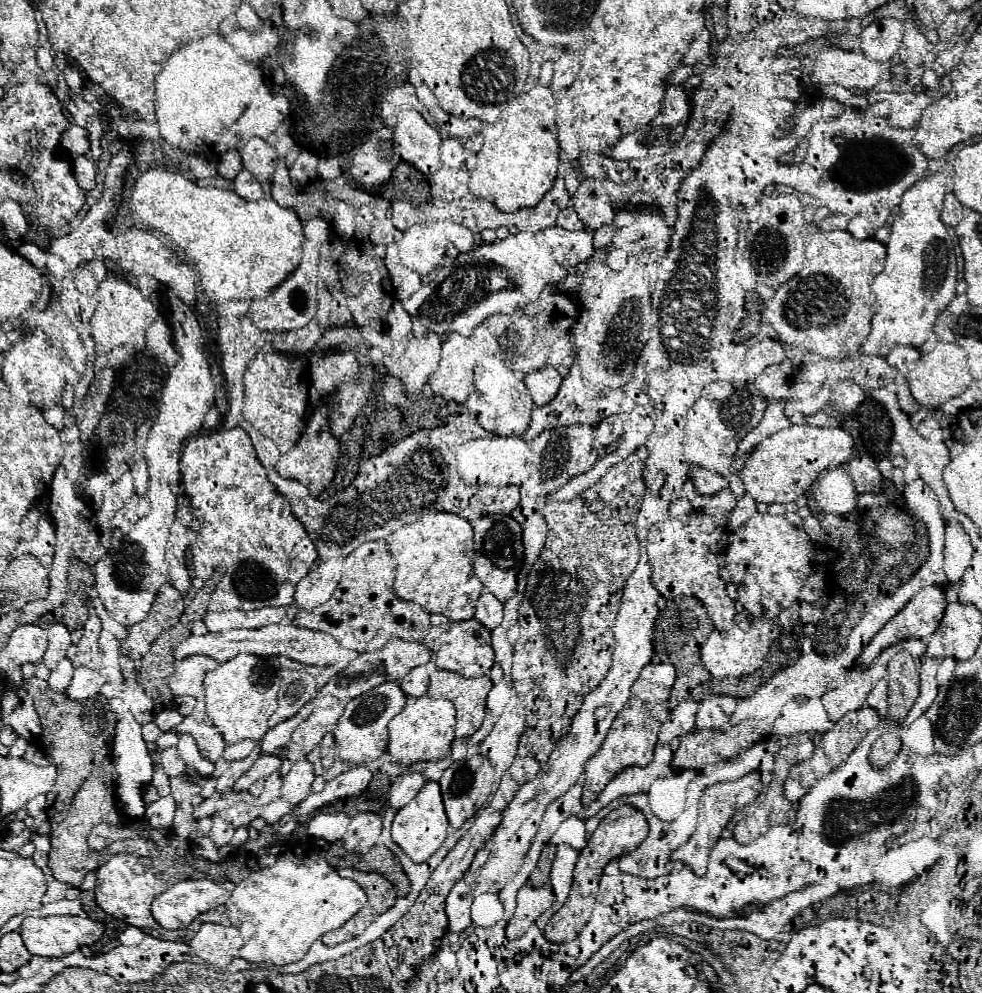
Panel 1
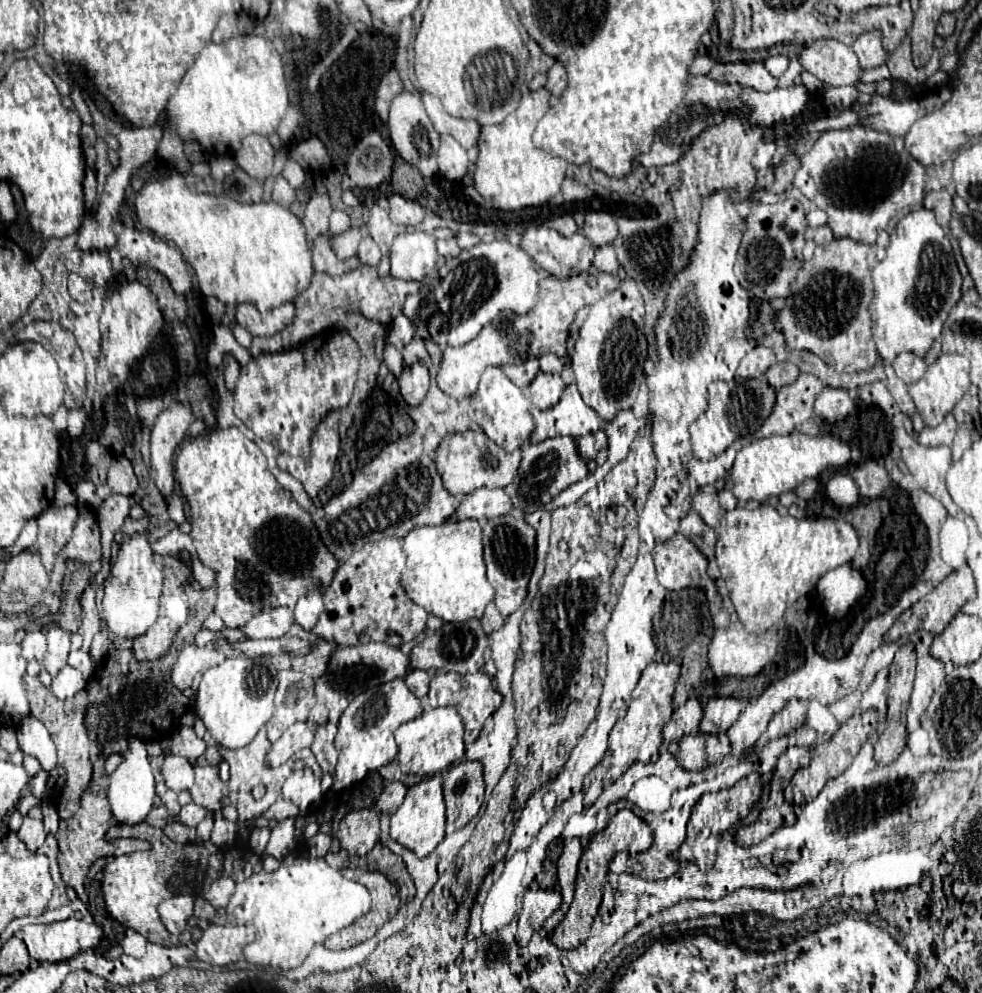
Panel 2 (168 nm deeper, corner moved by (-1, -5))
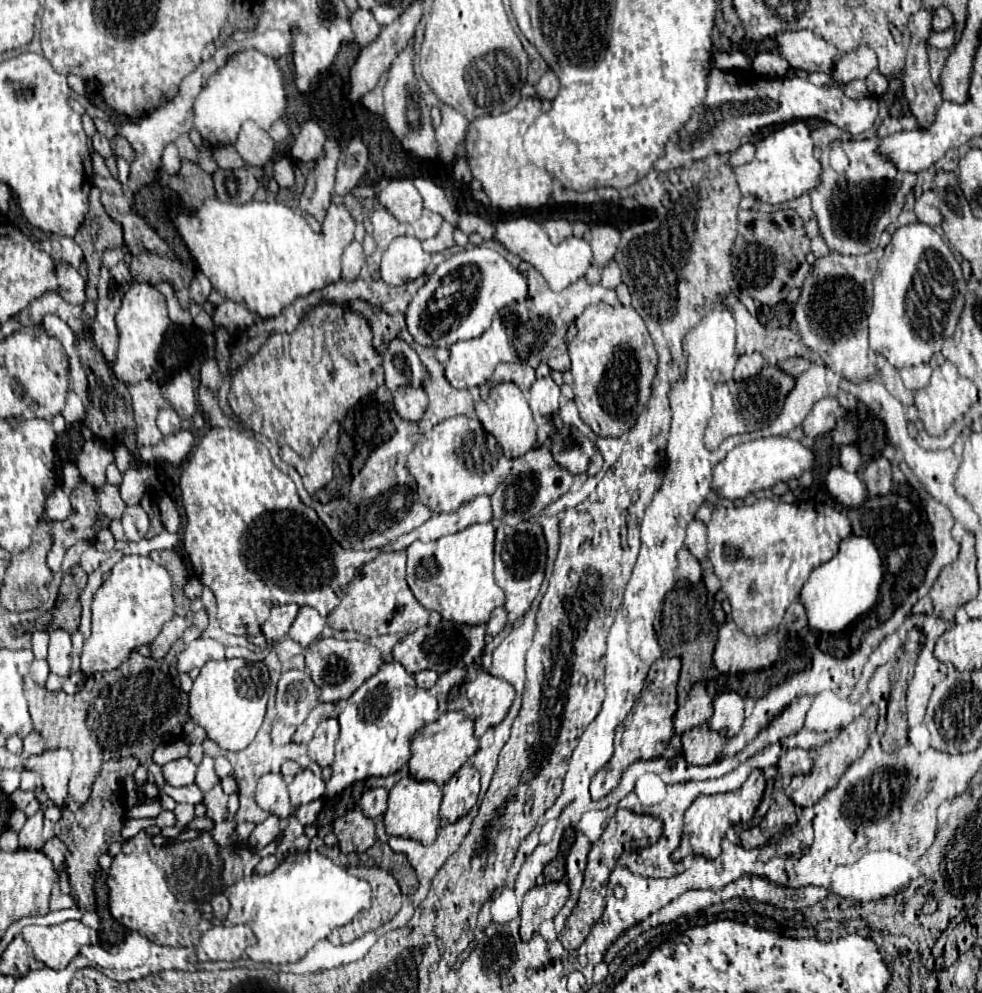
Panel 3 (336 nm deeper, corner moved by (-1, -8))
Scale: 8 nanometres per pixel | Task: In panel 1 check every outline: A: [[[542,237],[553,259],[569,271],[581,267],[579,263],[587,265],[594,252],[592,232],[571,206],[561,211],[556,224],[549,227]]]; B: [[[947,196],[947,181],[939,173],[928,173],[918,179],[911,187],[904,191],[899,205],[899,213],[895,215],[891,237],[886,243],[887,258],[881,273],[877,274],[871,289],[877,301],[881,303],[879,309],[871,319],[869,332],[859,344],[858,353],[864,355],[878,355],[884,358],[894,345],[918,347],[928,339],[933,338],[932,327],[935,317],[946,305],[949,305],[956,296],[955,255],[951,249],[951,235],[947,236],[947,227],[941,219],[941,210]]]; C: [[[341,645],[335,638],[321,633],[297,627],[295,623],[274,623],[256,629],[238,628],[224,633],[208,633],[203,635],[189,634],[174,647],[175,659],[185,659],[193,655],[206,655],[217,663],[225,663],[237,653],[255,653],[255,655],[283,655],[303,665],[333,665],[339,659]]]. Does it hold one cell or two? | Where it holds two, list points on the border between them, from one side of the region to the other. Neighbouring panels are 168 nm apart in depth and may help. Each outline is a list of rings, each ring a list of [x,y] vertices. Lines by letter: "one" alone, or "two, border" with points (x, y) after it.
A: two, border (555, 224), (559, 224), (569, 230), (586, 229)
B: one
C: one

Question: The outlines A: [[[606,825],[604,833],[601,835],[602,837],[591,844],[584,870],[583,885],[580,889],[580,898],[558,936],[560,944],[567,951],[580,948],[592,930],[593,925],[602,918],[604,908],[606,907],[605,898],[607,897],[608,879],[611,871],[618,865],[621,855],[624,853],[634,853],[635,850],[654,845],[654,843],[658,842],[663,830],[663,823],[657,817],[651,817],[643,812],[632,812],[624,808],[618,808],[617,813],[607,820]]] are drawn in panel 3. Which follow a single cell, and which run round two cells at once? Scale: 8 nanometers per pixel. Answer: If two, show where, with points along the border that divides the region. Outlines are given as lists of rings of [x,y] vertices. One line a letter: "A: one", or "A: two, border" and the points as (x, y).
A: one

